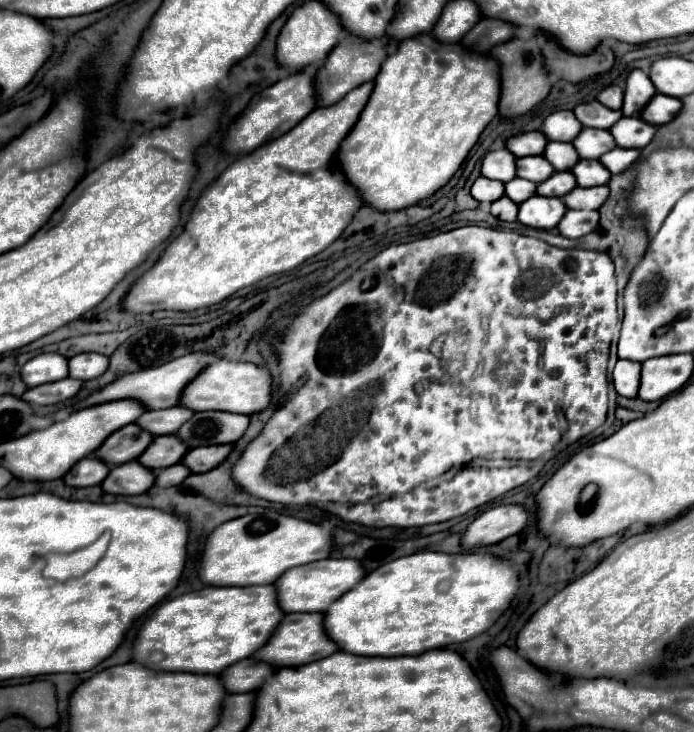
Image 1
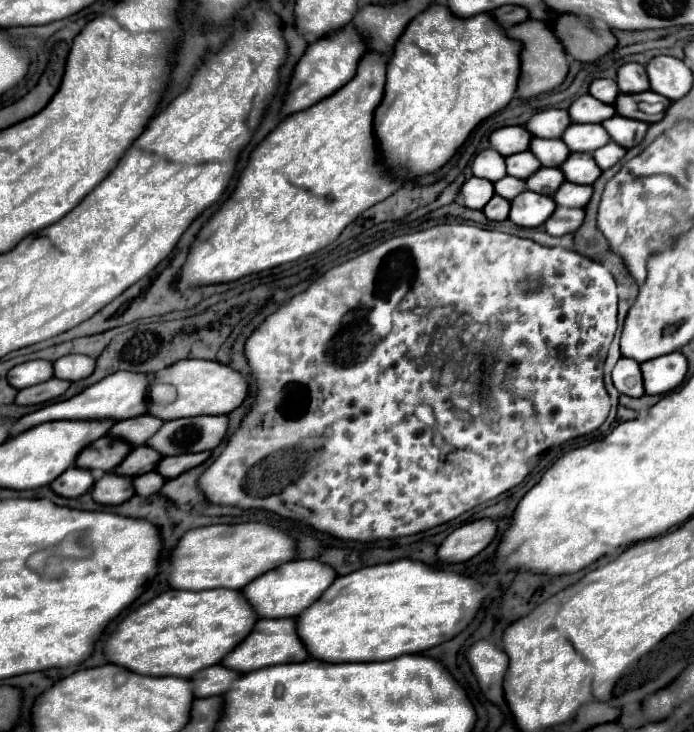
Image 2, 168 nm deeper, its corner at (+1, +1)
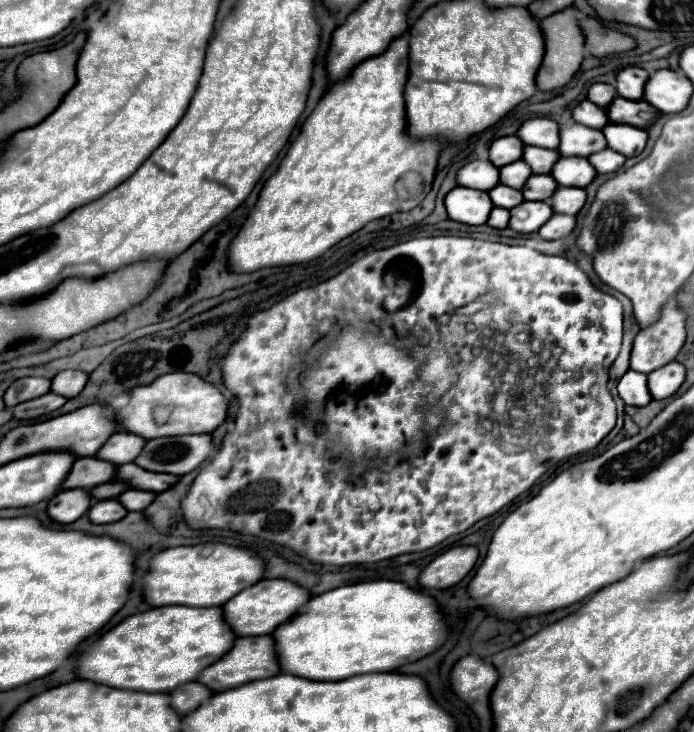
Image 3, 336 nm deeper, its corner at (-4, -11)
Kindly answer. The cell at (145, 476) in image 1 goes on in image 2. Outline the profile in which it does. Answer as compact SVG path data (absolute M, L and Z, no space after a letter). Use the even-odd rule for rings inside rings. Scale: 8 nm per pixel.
M114 472L104 474L104 478L100 478L92 488L92 500L104 506L118 506L130 500L132 496L134 496L132 480L126 476L118 476Z

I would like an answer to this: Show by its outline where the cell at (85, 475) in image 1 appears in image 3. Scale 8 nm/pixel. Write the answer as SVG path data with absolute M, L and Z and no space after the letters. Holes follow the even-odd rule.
M73 488L73 490L61 490L57 492L47 506L49 516L59 524L71 524L77 518L81 518L93 504L93 496L89 490Z

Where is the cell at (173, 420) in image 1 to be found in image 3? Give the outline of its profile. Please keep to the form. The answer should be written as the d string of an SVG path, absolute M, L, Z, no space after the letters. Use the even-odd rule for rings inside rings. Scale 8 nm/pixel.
M115 432L97 452L101 460L113 462L115 466L127 464L127 462L135 462L135 458L139 456L139 452L143 450L143 446L147 444L147 440L143 436L131 434L131 432Z

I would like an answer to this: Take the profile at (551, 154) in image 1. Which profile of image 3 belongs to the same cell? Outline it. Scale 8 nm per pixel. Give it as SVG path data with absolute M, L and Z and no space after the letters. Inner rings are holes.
M525 146L523 160L531 166L533 174L551 174L555 160L559 160L559 152L547 150L547 148L537 148L537 146Z

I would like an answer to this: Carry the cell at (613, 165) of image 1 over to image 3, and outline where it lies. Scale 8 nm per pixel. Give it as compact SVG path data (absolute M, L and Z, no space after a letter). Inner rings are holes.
M605 148L603 152L595 152L587 160L595 166L595 170L599 174L613 174L625 164L625 156L615 152L615 150L611 150L611 148Z

